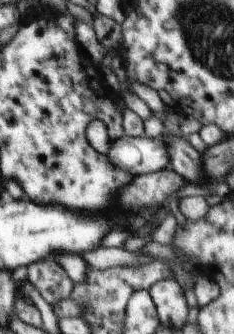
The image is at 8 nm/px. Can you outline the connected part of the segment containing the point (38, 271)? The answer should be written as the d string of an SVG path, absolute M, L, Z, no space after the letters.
M54 257L43 258L27 266L27 280L52 306L66 300L74 290L74 280Z

